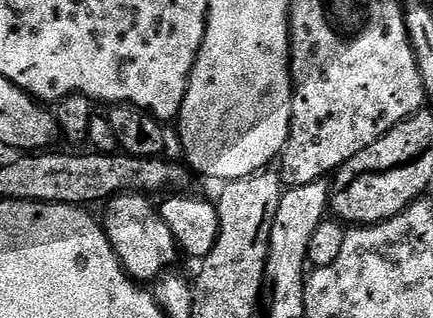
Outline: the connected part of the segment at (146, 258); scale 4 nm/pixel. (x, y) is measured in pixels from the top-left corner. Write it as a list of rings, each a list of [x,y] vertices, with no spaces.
[[[143,193],[112,195],[105,203],[107,212],[101,215],[101,226],[123,270],[143,285],[150,284],[168,270],[177,256],[177,244],[171,226],[163,220],[160,208],[156,204],[154,207],[147,199],[150,198]]]

